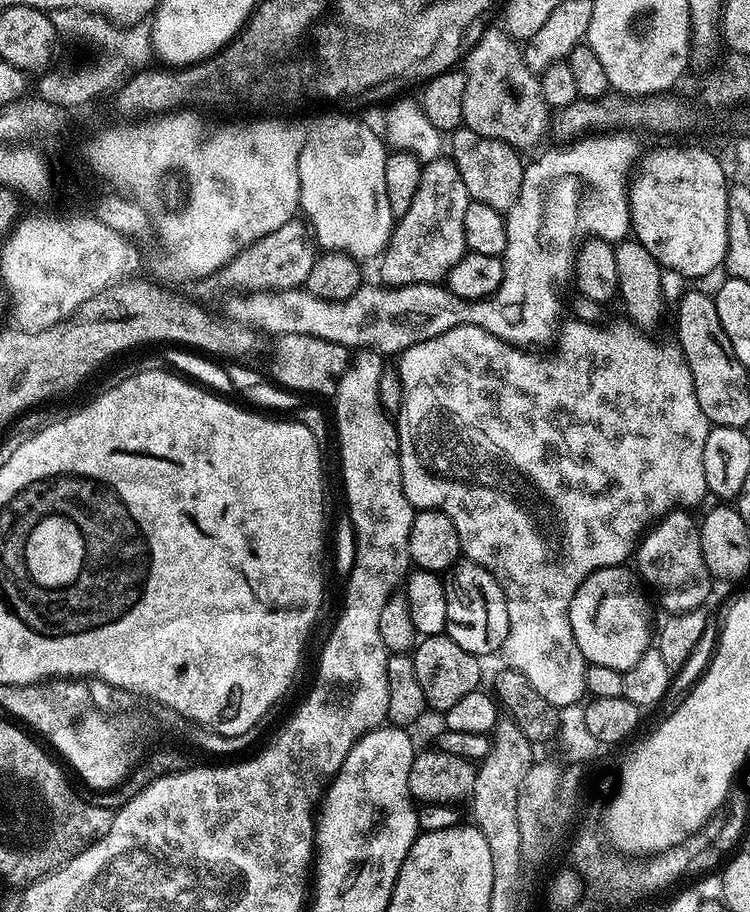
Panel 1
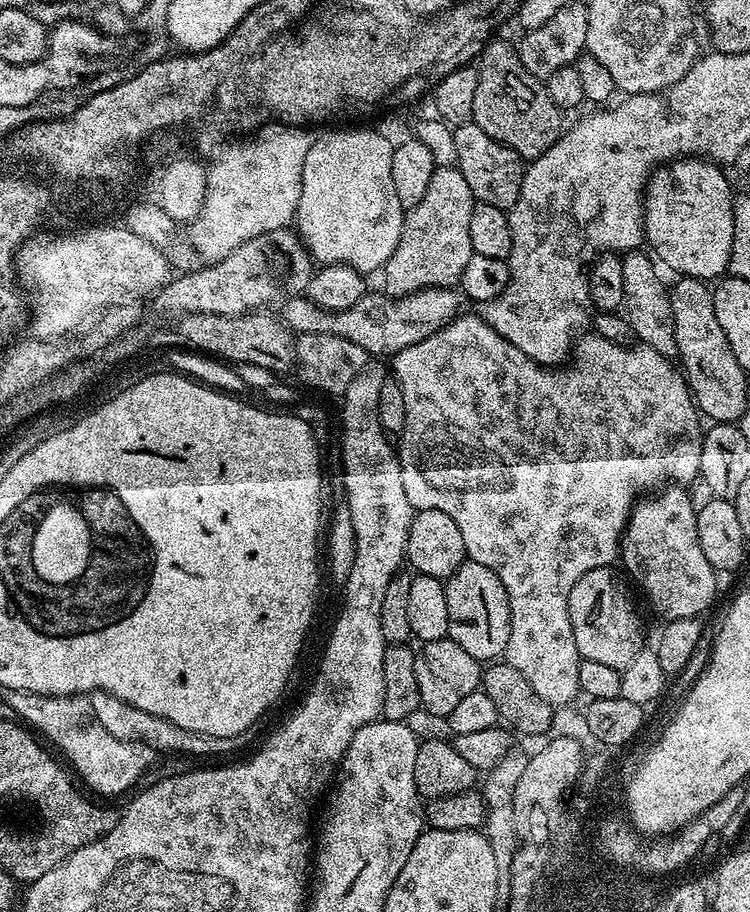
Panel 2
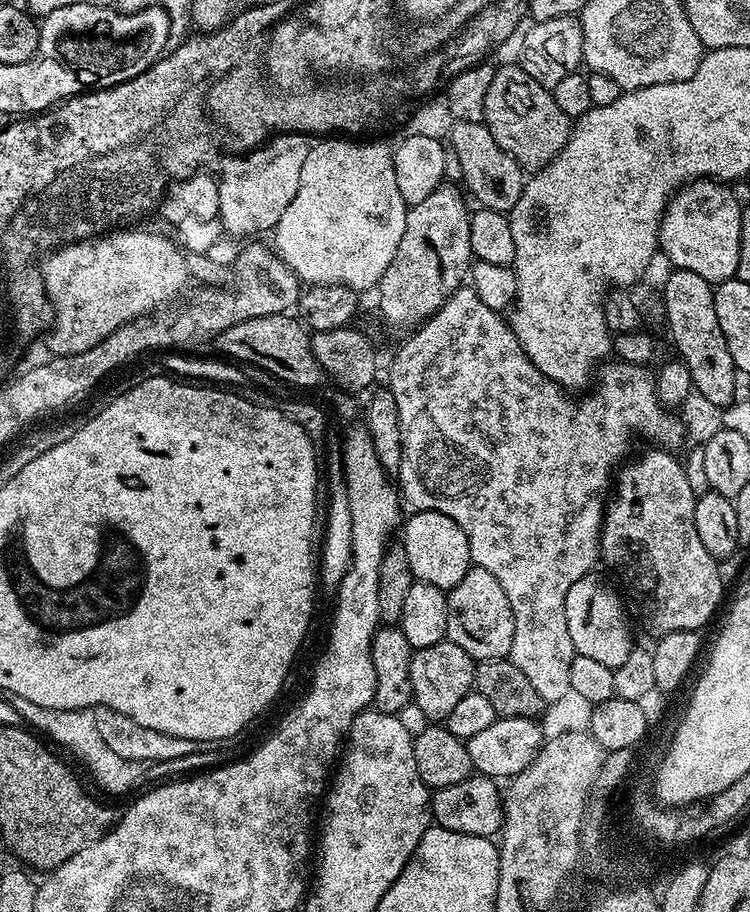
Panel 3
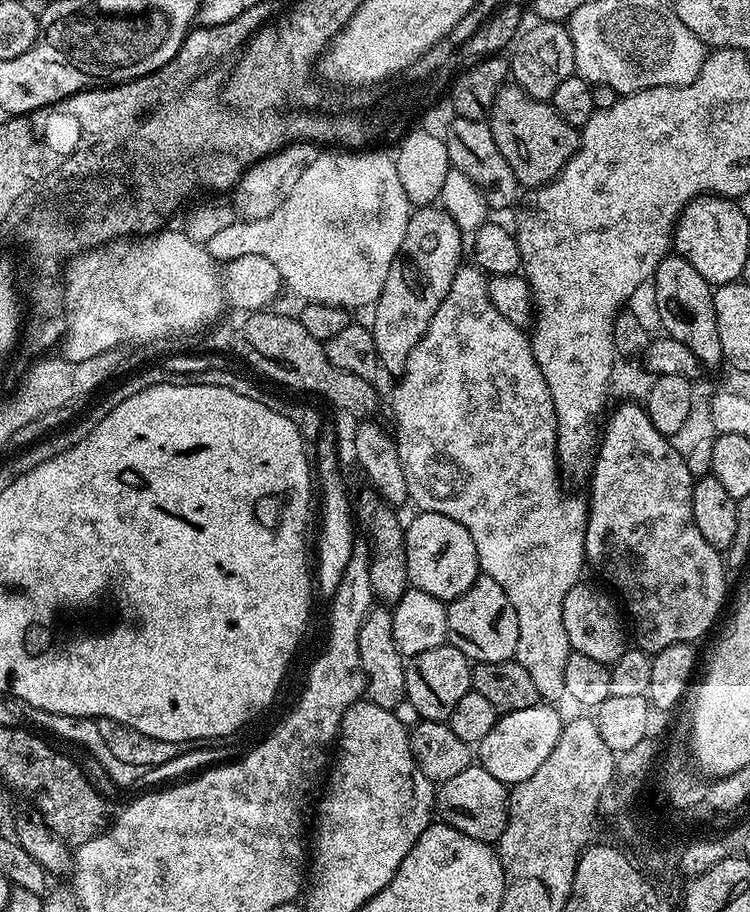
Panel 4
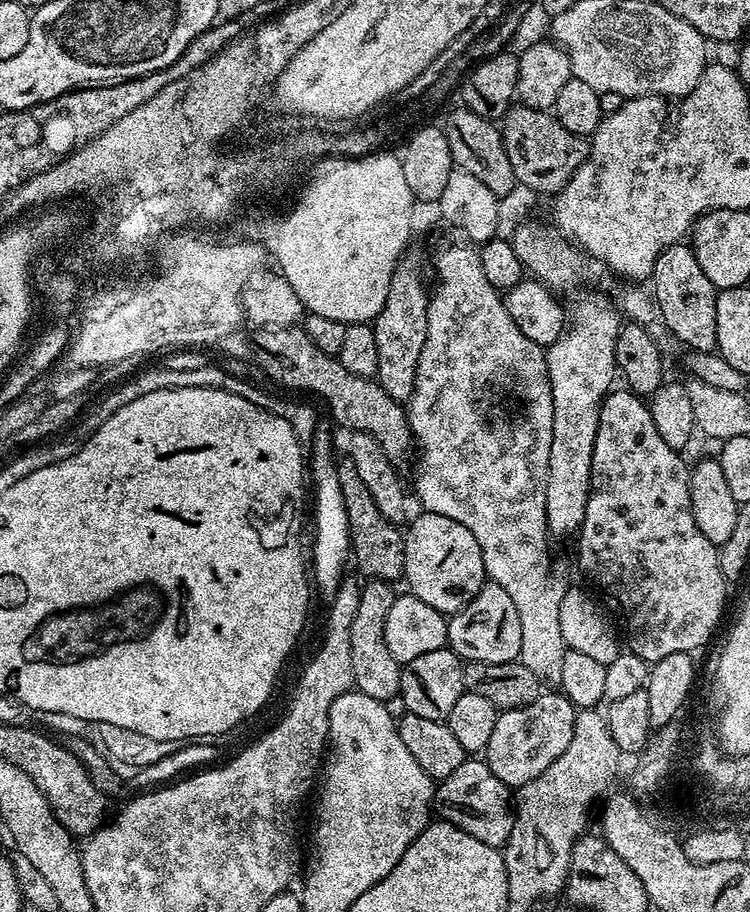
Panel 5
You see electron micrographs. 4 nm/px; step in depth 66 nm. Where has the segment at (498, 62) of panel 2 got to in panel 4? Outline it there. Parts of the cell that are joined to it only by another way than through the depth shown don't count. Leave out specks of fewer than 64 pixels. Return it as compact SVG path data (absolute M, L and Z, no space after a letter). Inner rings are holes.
M514 82L504 85L495 98L495 104L488 115L488 125L494 137L494 142L498 145L506 162L510 163L510 170L518 178L521 189L531 190L541 188L543 184L548 184L558 173L570 162L570 158L575 156L580 149L580 133L577 129L564 121L552 108L547 100L539 100L530 94L523 92Z

